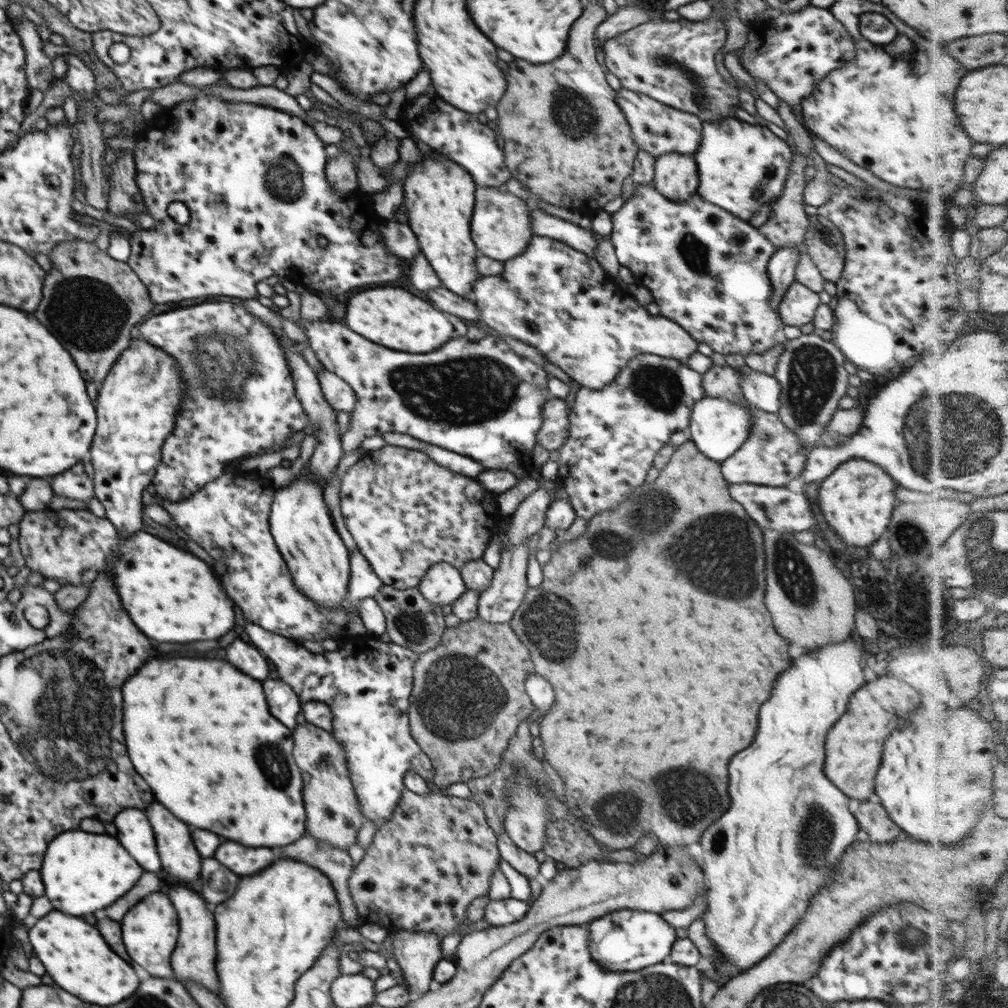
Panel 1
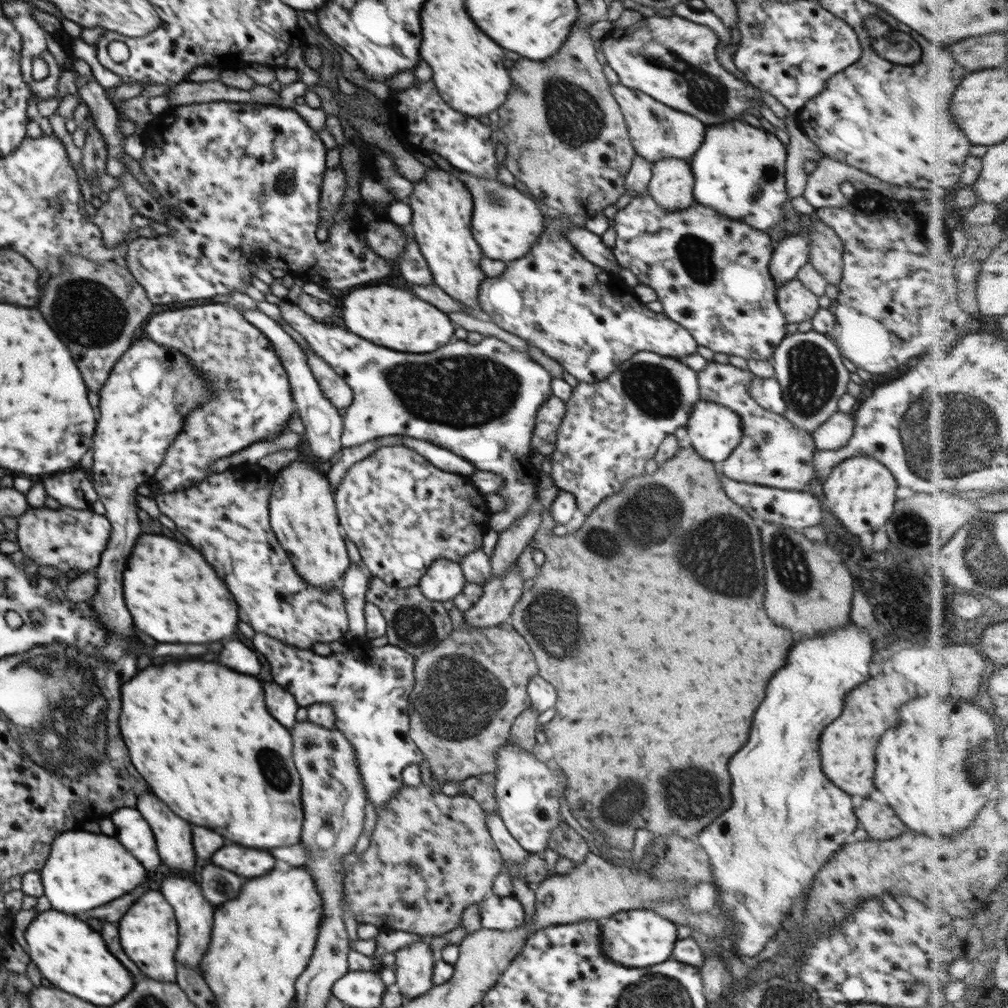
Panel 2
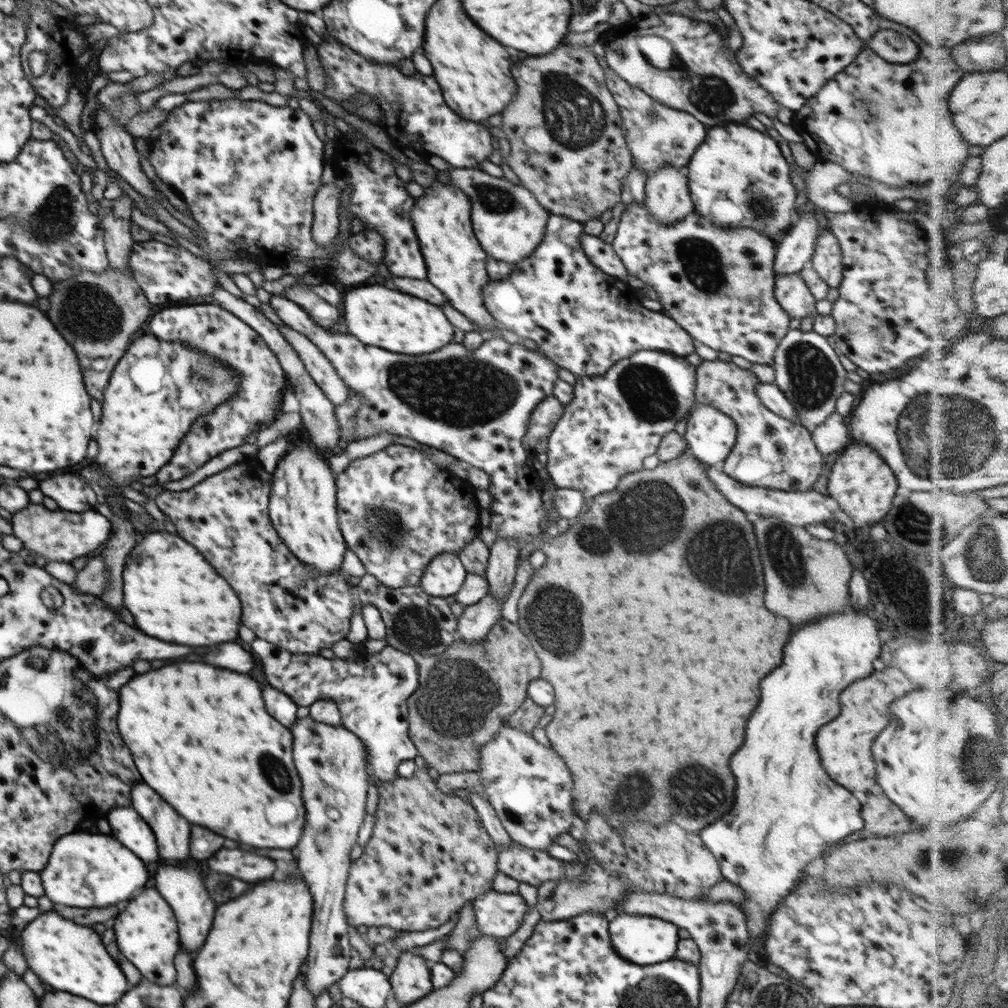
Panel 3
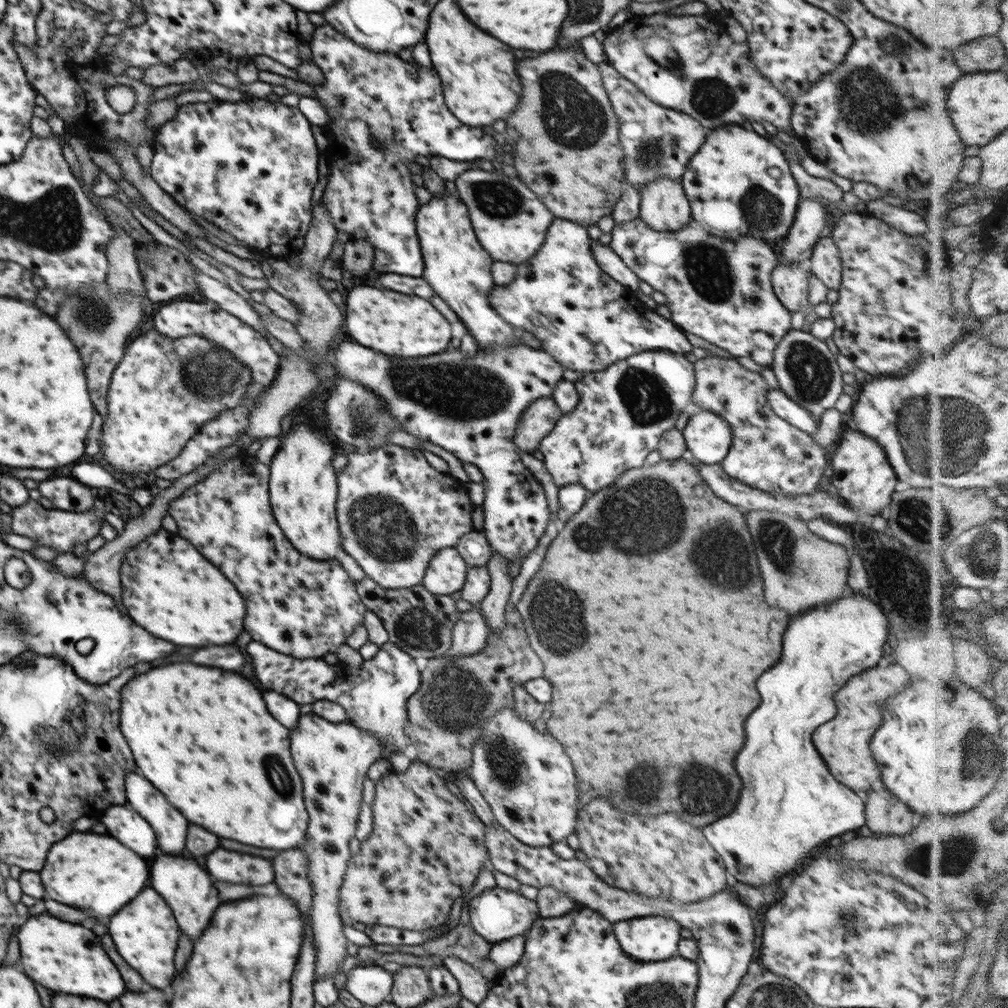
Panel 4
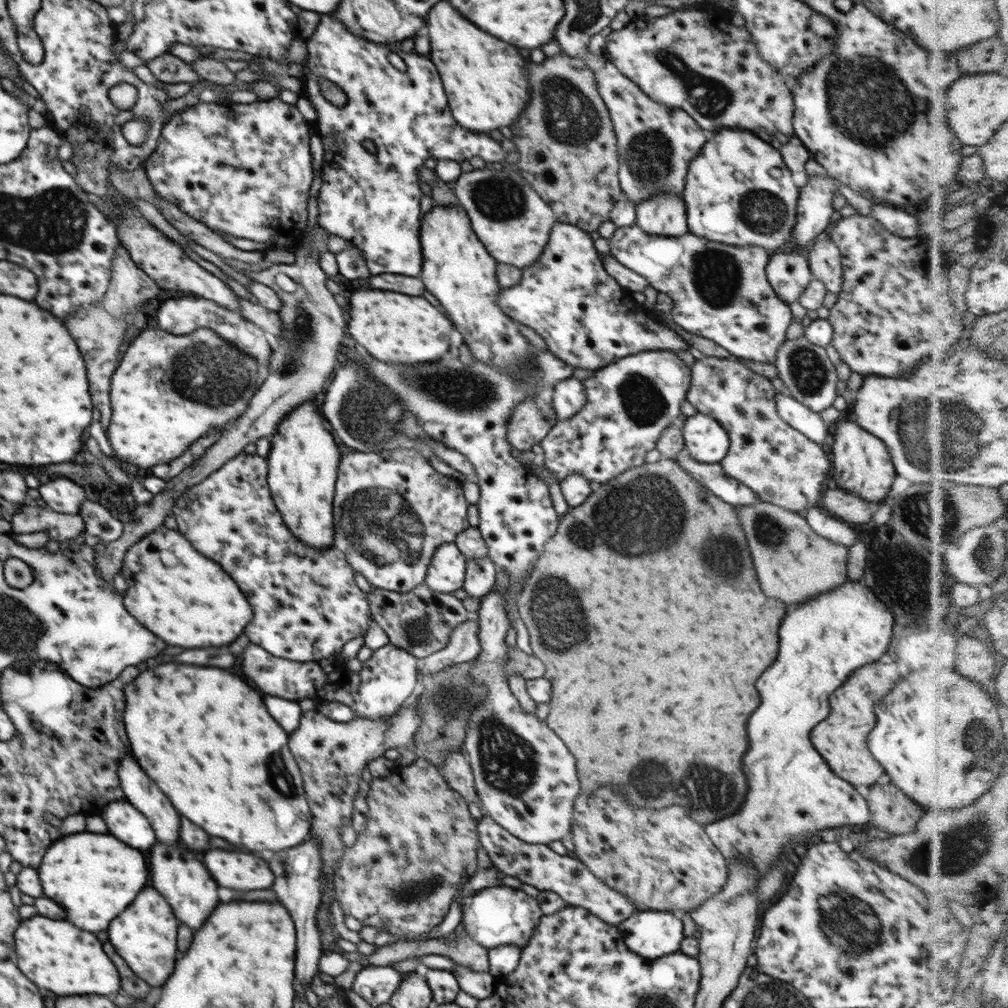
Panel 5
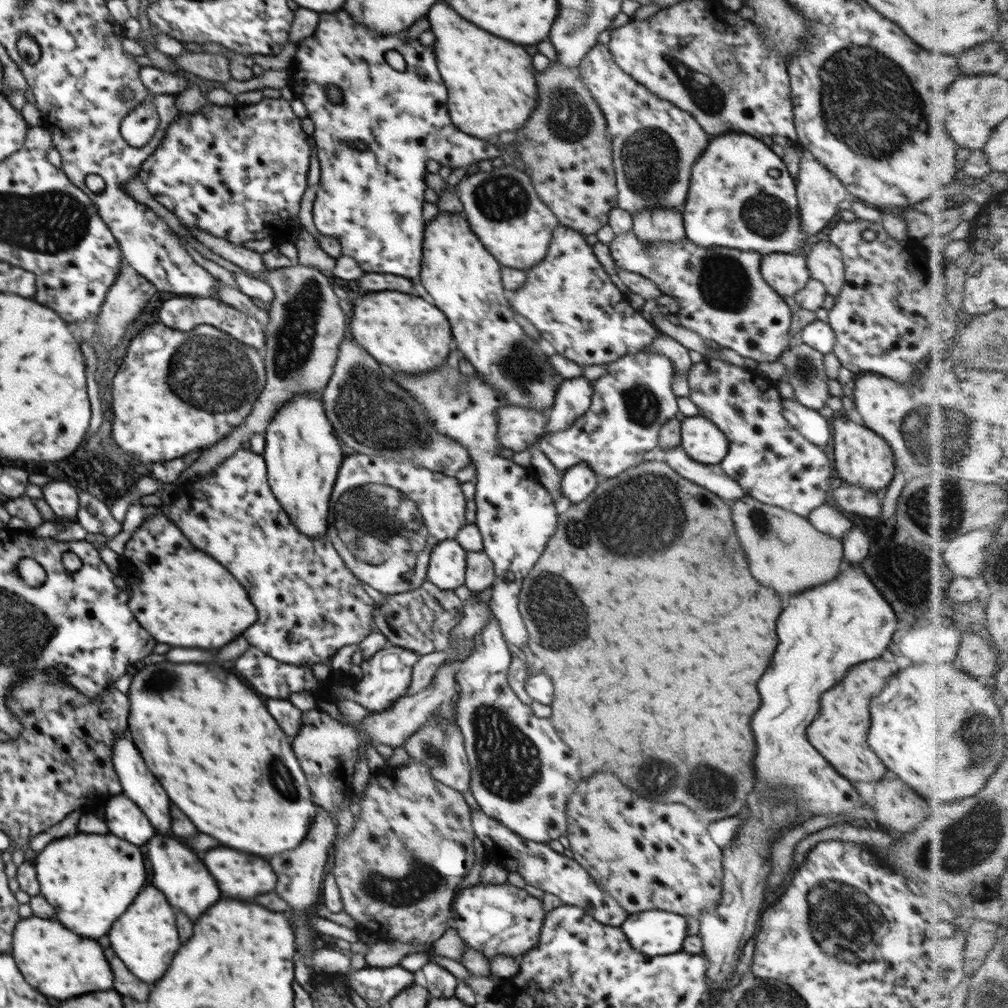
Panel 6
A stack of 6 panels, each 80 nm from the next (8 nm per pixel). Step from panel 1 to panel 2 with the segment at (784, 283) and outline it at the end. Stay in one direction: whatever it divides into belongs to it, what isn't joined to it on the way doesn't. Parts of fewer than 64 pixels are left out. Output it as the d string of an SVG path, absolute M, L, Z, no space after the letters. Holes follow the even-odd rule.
M806 223L805 229L798 234L775 243L769 271L777 287L797 278L797 272L809 262L810 243L807 227Z

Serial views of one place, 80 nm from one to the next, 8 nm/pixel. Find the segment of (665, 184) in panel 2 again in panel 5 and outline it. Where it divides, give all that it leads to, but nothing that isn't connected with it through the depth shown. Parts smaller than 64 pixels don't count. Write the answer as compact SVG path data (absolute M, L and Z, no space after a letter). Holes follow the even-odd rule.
M658 193L636 207L636 223L653 235L680 236L689 232L683 198L674 193Z

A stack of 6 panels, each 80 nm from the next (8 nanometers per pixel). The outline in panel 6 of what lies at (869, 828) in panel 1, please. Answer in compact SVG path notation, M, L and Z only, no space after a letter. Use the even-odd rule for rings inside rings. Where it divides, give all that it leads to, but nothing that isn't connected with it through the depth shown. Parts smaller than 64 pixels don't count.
M880 779L875 782L874 787L874 815L878 824L882 828L903 833L914 832L917 824L924 820L924 816L928 814L928 804L916 794L914 790L910 790L906 784L902 784L902 780Z

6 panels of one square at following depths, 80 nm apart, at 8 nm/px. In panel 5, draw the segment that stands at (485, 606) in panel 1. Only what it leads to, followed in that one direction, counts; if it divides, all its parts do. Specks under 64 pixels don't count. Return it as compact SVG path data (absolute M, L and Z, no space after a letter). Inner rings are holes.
M470 617L467 621L458 624L450 636L449 643L438 652L426 658L421 658L424 666L418 670L418 680L436 671L441 671L445 666L459 665L472 662L482 652L478 640L478 618Z

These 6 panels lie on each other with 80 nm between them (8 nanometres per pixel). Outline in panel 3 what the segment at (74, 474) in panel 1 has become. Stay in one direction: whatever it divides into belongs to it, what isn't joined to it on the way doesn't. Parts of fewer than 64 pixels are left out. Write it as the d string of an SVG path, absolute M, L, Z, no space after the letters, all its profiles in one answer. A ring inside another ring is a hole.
M41 476L39 489L44 496L55 500L59 509L72 512L86 512L92 510L98 504L95 490L80 476Z

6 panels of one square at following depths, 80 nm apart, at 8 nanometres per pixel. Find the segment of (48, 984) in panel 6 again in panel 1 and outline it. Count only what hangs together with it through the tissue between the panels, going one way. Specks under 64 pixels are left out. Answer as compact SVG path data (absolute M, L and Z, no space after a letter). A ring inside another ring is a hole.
M54 910L42 916L42 920L37 920L28 933L33 952L46 966L46 972L60 988L78 996L80 1000L112 1007L138 990L140 978L136 976L134 968L126 964L126 960L122 960L116 952L112 952L100 932L82 918L66 916Z

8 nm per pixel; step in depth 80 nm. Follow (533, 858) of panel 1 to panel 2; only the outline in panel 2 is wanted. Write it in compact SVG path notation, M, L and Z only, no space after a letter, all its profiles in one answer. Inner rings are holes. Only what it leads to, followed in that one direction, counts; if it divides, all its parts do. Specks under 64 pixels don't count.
M493 811L486 812L487 827L489 828L492 840L494 840L496 849L499 850L501 857L505 862L518 866L527 861L529 852L522 848L513 836L508 832L501 816Z

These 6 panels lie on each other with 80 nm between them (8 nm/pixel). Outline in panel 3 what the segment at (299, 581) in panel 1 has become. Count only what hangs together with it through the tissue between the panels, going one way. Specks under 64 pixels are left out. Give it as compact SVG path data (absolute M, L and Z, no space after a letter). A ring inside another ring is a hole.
M304 432L291 436L287 455L272 472L269 494L269 517L281 541L306 567L320 575L341 570L347 544L337 515L336 479L330 471L328 457L320 452Z

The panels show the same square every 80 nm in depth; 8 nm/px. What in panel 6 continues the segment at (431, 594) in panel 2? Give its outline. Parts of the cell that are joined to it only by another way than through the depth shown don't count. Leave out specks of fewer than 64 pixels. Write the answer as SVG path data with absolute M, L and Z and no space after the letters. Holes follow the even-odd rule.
M456 539L443 540L431 552L427 581L442 591L454 591L465 585L467 551Z

